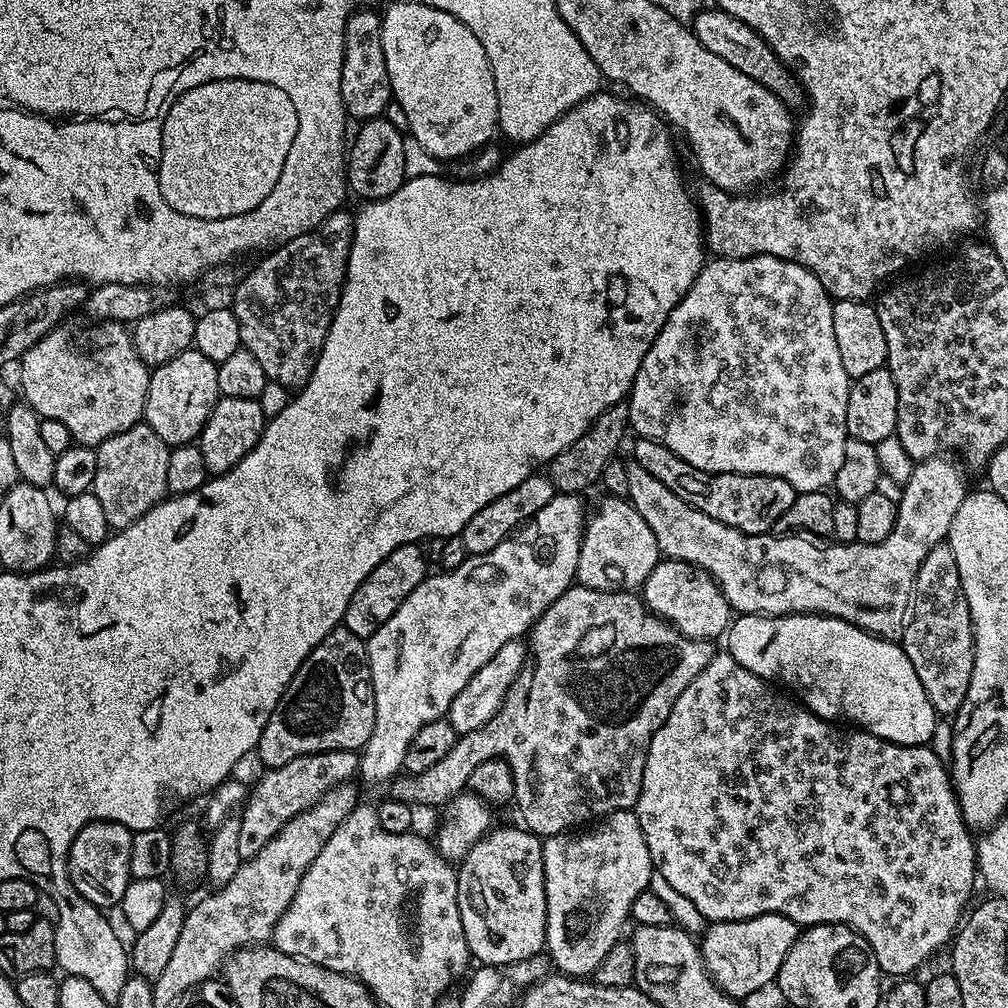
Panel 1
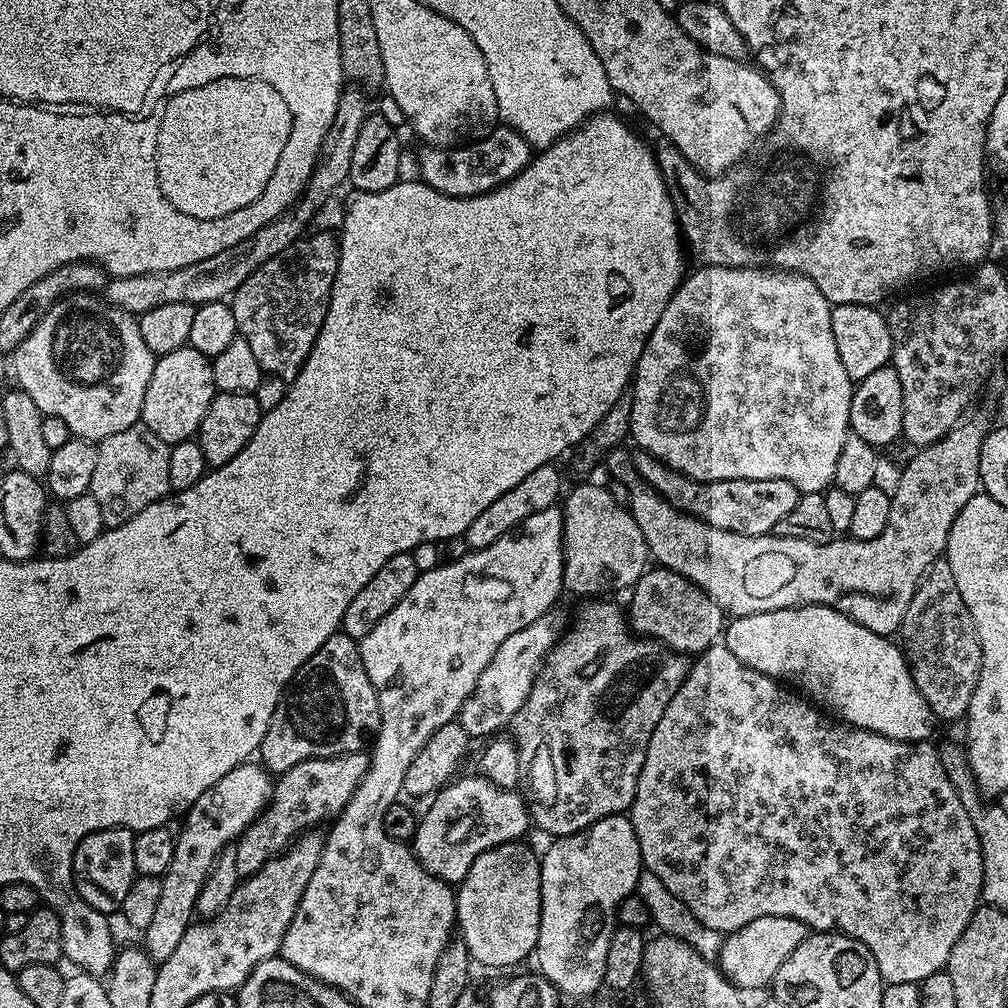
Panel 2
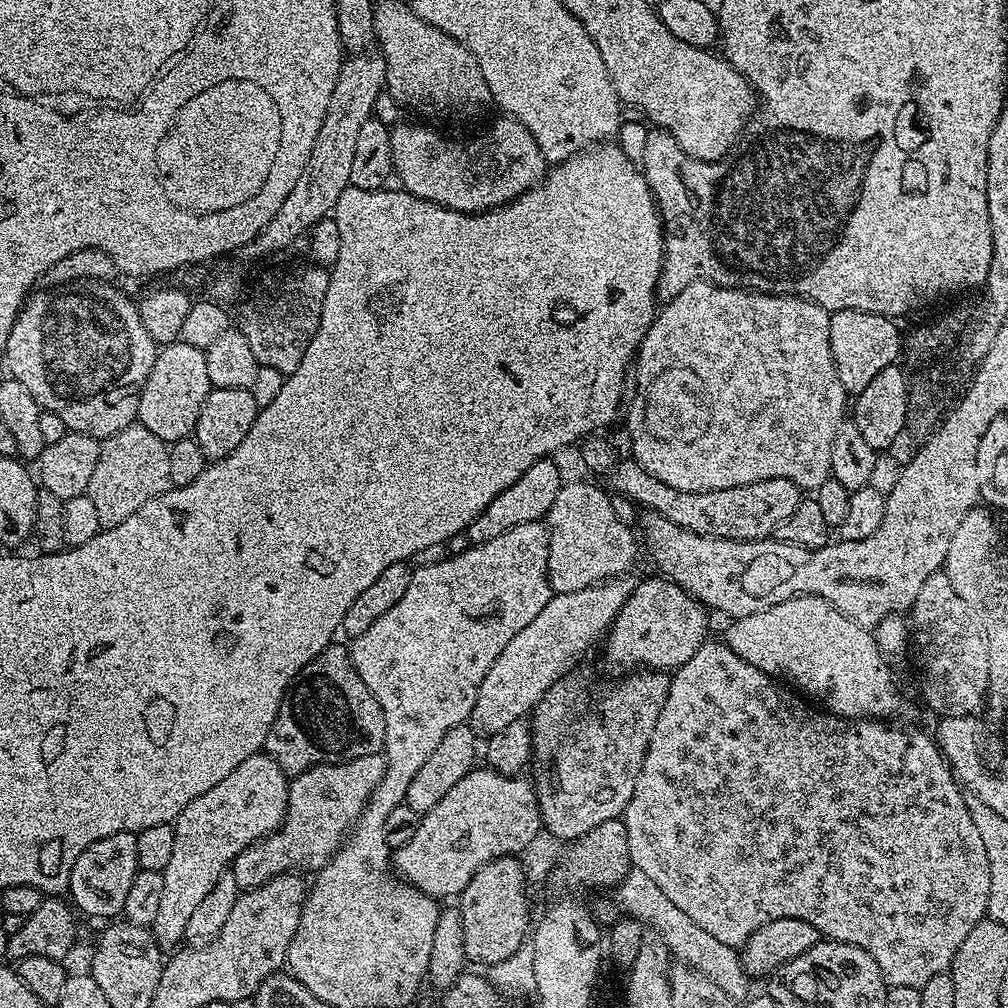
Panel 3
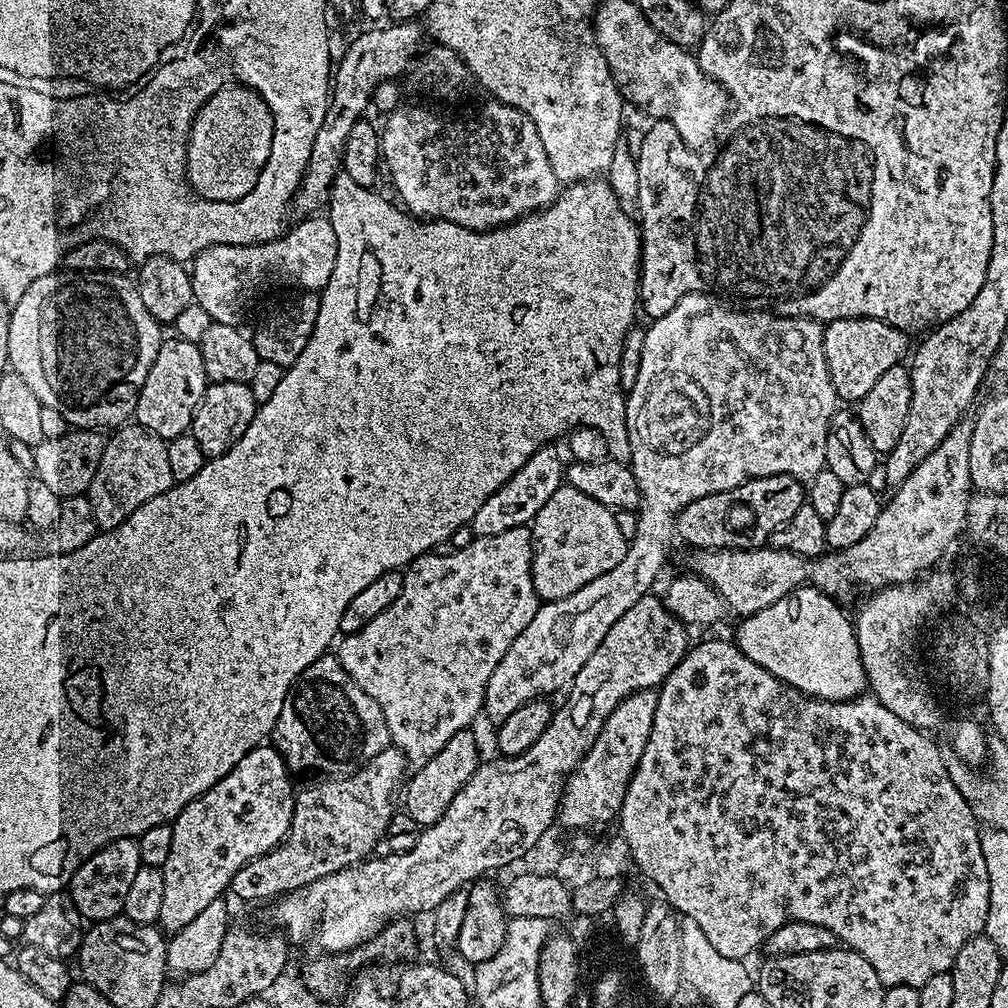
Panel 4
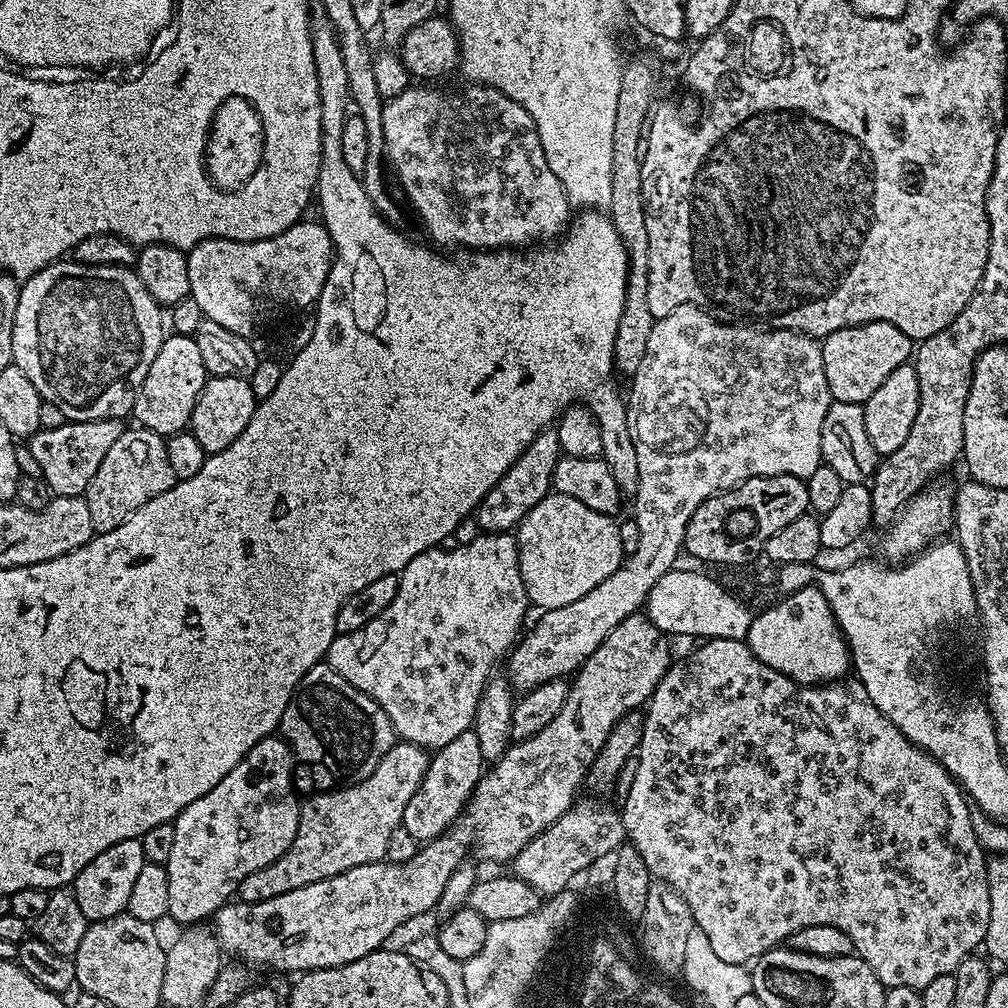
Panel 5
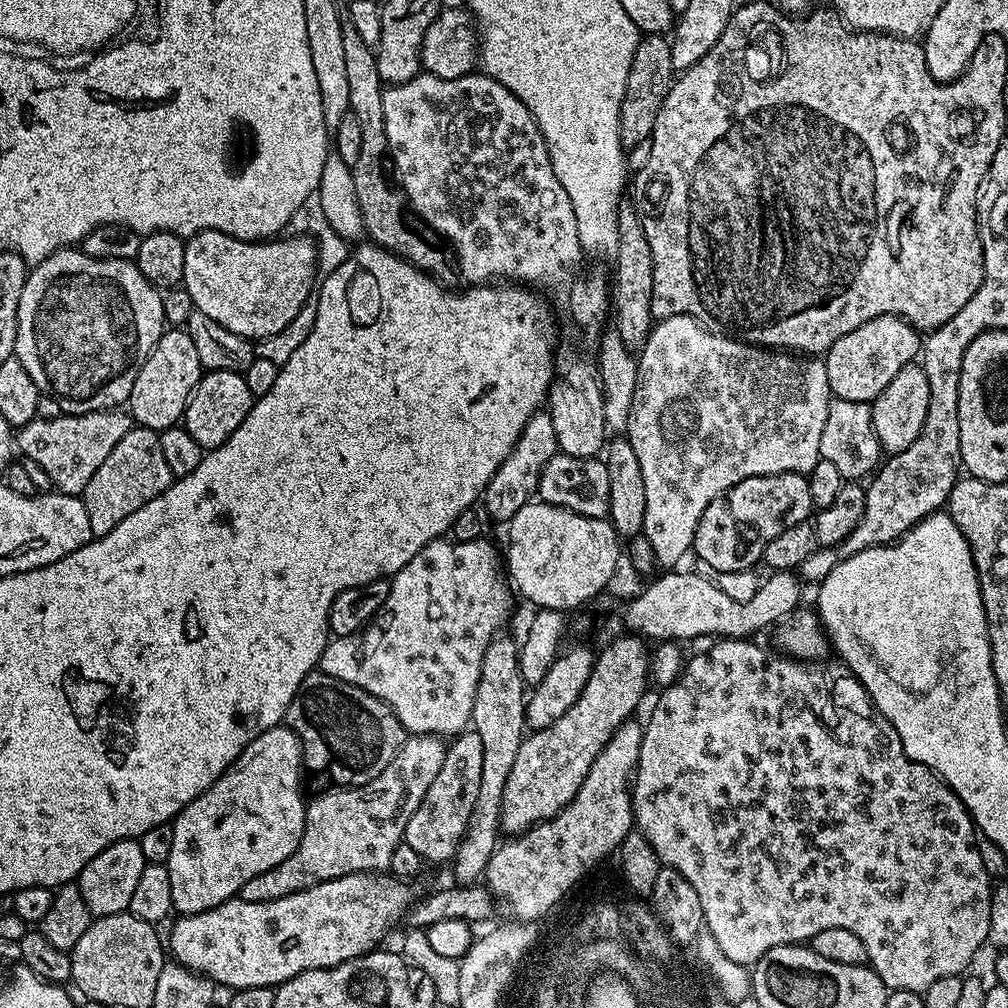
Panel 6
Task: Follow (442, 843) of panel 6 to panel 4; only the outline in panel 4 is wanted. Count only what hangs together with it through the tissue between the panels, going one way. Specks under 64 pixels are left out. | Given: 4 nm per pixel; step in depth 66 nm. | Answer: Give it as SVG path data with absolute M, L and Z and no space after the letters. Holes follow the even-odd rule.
M472 730L454 734L454 738L450 738L450 742L446 742L446 746L442 746L442 750L438 750L438 754L434 754L434 758L430 758L430 762L426 762L426 766L415 769L407 777L406 787L403 789L403 792L405 791L403 811L408 812L410 818L414 818L414 822L418 822L422 826L438 822L438 818L442 818L442 814L446 814L446 806L450 806L450 802L454 802L454 794L458 794L458 790L462 790L462 786L466 786L466 782L481 763L480 744L476 741Z

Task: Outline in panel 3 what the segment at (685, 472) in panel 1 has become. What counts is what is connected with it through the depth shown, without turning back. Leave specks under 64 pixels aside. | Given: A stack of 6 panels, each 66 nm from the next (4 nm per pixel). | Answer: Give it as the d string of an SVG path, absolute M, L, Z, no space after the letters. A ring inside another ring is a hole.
M621 459L610 474L611 491L630 498L638 506L670 518L678 526L694 534L714 536L718 540L762 540L771 537L778 522L786 522L802 499L801 489L793 480L770 478L709 492L679 492L654 478L636 460Z

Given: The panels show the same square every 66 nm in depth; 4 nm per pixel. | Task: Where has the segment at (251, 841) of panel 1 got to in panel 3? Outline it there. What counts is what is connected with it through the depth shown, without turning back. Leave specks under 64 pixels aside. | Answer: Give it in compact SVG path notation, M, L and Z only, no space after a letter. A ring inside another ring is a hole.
M379 751L362 754L362 758L341 760L339 764L319 764L291 777L288 782L288 805L284 823L275 832L246 846L246 850L242 850L242 854L238 854L238 858L231 862L230 870L234 874L237 886L242 890L257 888L270 882L270 878L304 870L300 868L312 868L311 870L325 868L332 861L332 855L344 845L348 833L352 831L362 810L368 805L370 794L374 794L378 782L382 782L382 774L386 774L387 765L383 751Z

